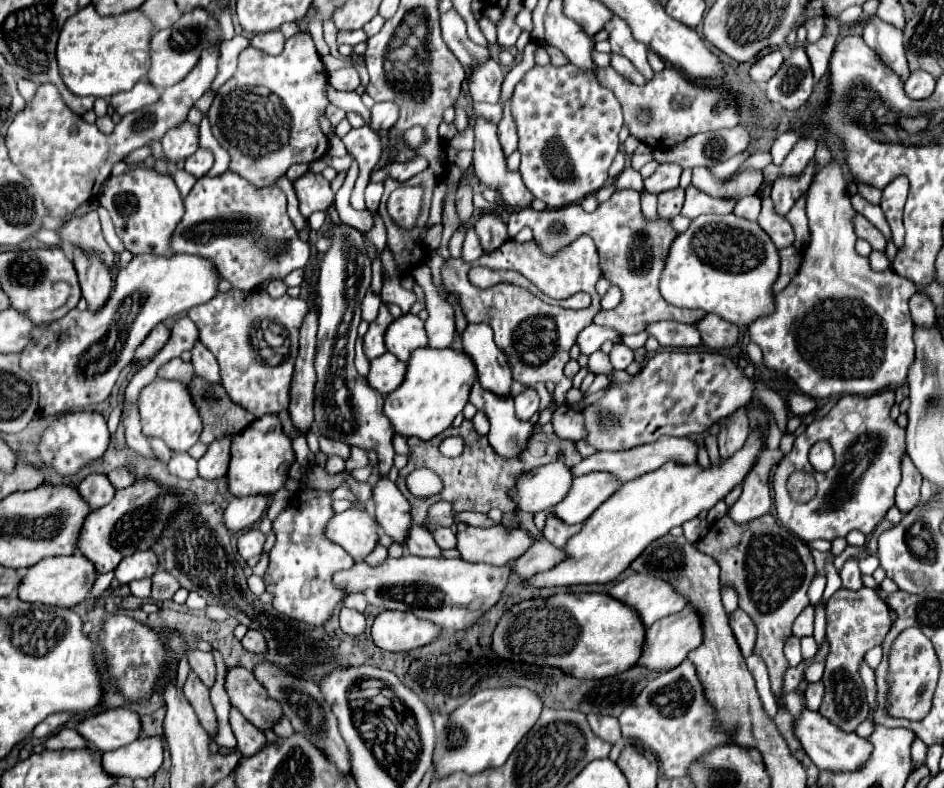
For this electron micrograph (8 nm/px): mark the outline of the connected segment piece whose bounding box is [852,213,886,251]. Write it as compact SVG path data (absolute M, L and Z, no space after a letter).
M856 213L856 215L852 217L852 225L854 225L856 235L858 235L860 239L866 239L866 241L872 245L872 249L882 251L882 249L886 247L886 239L884 239L884 235L882 235L874 225L870 225L870 221L868 221L864 215Z

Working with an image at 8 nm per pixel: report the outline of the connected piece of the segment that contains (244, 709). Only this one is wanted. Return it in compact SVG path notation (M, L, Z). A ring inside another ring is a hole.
M244 667L230 669L224 689L232 705L260 731L272 729L282 719L282 707L268 697L264 687Z

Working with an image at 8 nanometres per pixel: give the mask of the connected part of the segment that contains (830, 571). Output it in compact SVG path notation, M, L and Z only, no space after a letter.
M826 561L826 579L828 579L828 583L826 583L826 589L824 589L824 599L828 599L836 589L840 589L840 575L838 575L838 569L834 567L834 563L832 561Z

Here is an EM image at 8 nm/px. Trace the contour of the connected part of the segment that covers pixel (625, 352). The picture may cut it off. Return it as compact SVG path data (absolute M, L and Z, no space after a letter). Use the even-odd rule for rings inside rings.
M614 345L610 351L610 361L614 369L626 369L634 361L634 351L626 345Z

